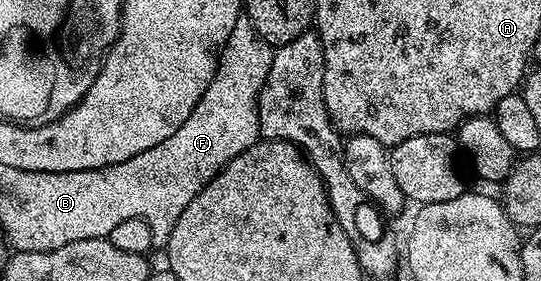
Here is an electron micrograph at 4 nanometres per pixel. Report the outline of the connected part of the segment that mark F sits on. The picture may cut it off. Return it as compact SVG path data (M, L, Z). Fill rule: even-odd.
M240 19L229 31L229 39L219 55L219 66L197 107L165 139L147 151L147 169L151 169L151 223L153 246L166 246L169 235L181 219L181 211L237 155L241 155L259 135L259 96L275 58L275 49L255 30L250 21Z

